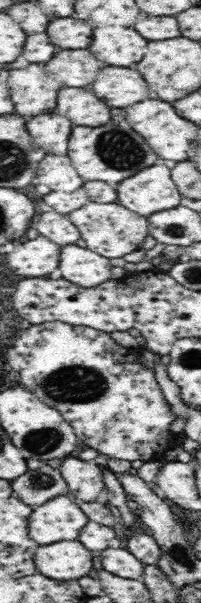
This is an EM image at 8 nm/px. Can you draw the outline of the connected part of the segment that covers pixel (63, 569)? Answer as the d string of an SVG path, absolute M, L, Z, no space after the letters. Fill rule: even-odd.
M78 539L60 541L49 545L39 546L34 554L34 565L37 573L57 581L77 580L89 576L93 568L92 557L95 552L86 549Z

